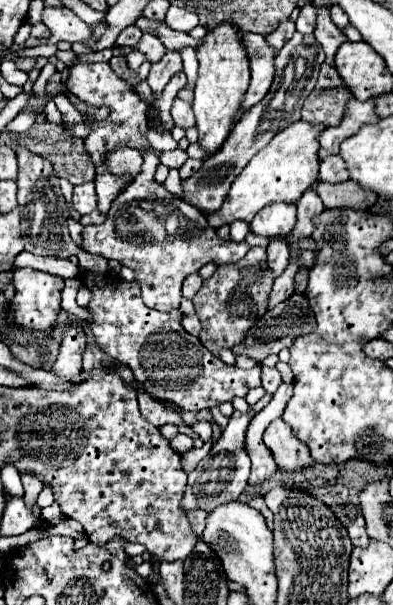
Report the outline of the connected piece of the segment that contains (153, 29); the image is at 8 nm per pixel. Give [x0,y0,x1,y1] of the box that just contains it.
[134,17,200,51]

